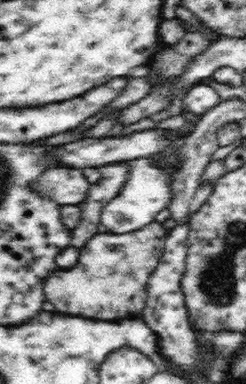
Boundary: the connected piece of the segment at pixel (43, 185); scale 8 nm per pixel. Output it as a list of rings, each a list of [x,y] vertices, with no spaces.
[[[54,167],[39,176],[33,184],[33,192],[51,198],[58,204],[77,205],[86,201],[90,185],[82,169]]]

